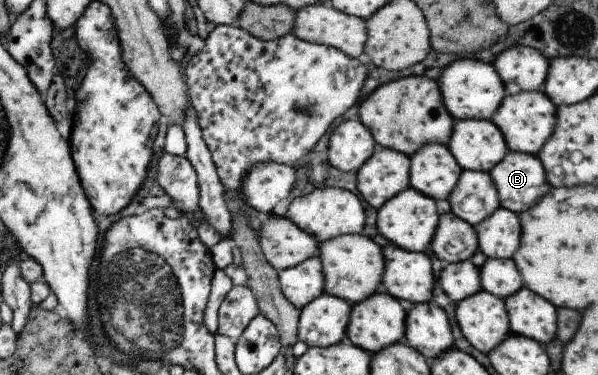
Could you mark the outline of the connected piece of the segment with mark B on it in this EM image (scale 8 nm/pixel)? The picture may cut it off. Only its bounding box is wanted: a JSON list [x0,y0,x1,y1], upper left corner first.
[487,150,548,214]

